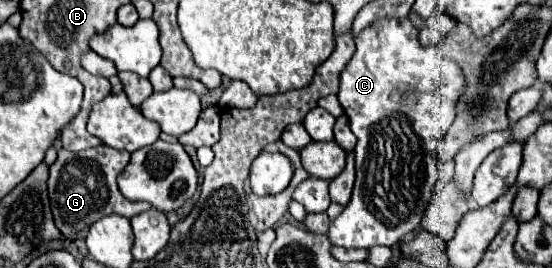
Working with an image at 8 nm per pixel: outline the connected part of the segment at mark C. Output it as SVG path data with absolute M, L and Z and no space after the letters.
M406 17L406 19L378 19L374 21L372 25L368 25L366 29L362 29L356 37L356 53L352 57L352 61L348 63L348 67L342 71L340 75L340 91L338 91L338 99L340 99L340 105L344 107L344 115L348 117L348 123L350 123L350 129L352 133L358 137L358 143L356 143L356 183L354 183L354 193L352 193L352 199L348 203L348 207L330 223L328 227L328 239L332 245L338 245L338 247L360 247L360 249L370 249L374 245L386 245L386 247L394 247L400 243L400 239L410 233L412 229L416 229L420 225L420 219L426 211L426 207L430 205L430 199L432 199L432 185L436 183L436 153L438 153L438 137L444 137L444 133L450 129L454 117L456 117L456 105L462 97L462 93L466 91L466 77L460 69L460 65L456 61L448 61L448 57L442 57L438 47L430 45L430 47L422 47L420 41L418 41L418 29L412 25L412 21Z

